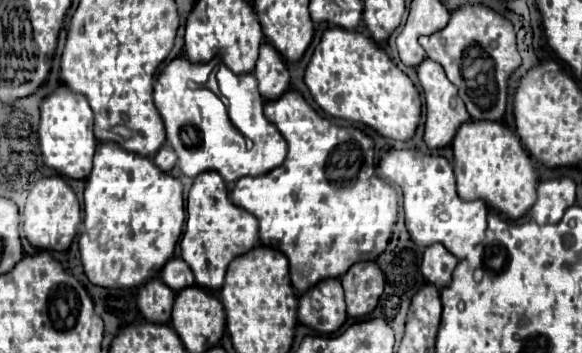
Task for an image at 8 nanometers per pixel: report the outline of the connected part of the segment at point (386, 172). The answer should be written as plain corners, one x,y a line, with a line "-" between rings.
394,149
378,163
378,171
384,179
400,185
404,193
406,229
418,245
442,243
458,259
466,259
468,251
484,239
488,207
480,199
466,203
456,195
454,171
444,157
420,155
412,149

